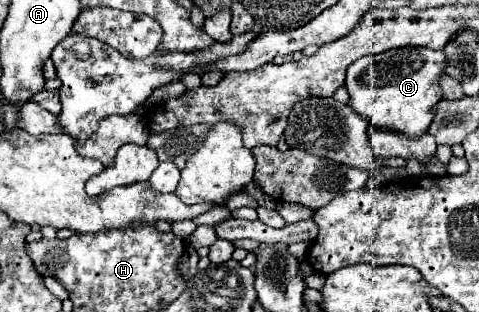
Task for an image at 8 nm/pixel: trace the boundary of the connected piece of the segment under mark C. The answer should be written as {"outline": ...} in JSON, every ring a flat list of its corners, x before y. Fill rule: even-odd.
{"outline":[[403,47,379,55,361,57,347,69,345,87,349,91,349,107,369,119,373,127,397,131,417,139,433,121,433,107,443,97,439,73,445,71,445,53,425,47]]}

